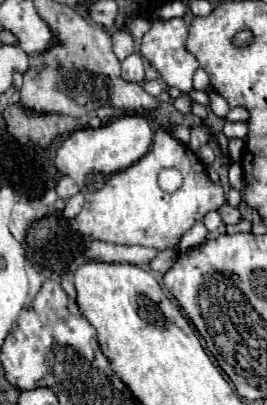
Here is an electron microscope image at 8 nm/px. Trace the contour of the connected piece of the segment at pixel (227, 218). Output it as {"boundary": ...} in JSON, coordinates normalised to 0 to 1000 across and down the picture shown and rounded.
{"boundary":[[[839,504],[816,523],[824,523],[824,533],[831,533],[831,543],[839,543],[846,553],[891,553],[891,548],[906,543],[899,519],[891,519],[891,514],[869,514],[861,504]]]}

